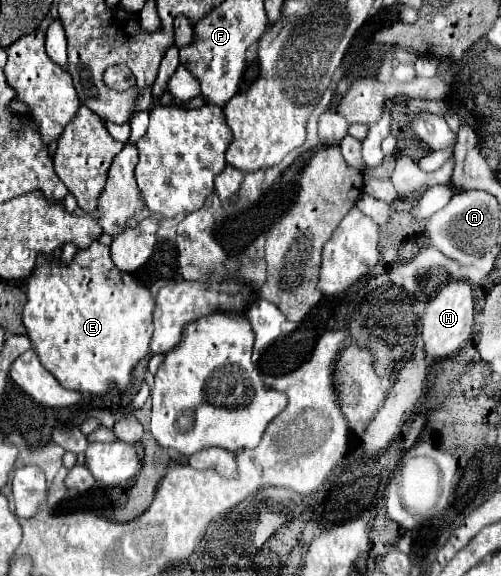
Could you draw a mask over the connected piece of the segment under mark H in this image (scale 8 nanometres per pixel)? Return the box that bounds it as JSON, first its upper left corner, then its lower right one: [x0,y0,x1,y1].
[421,280,475,358]

